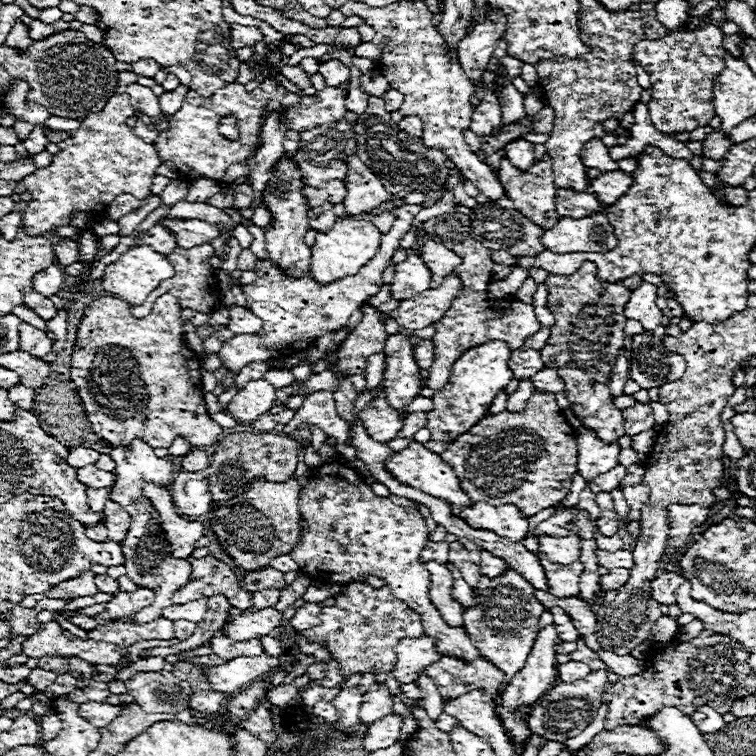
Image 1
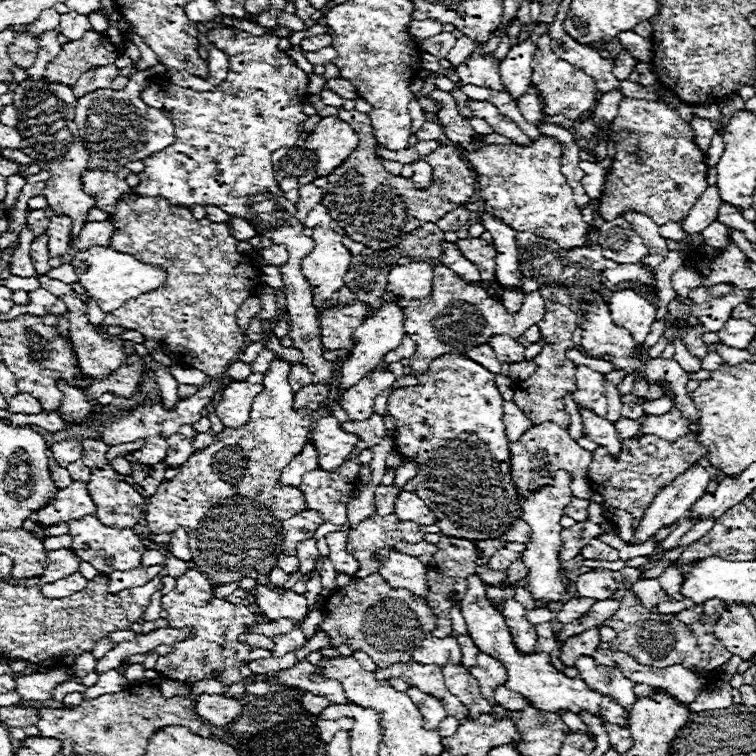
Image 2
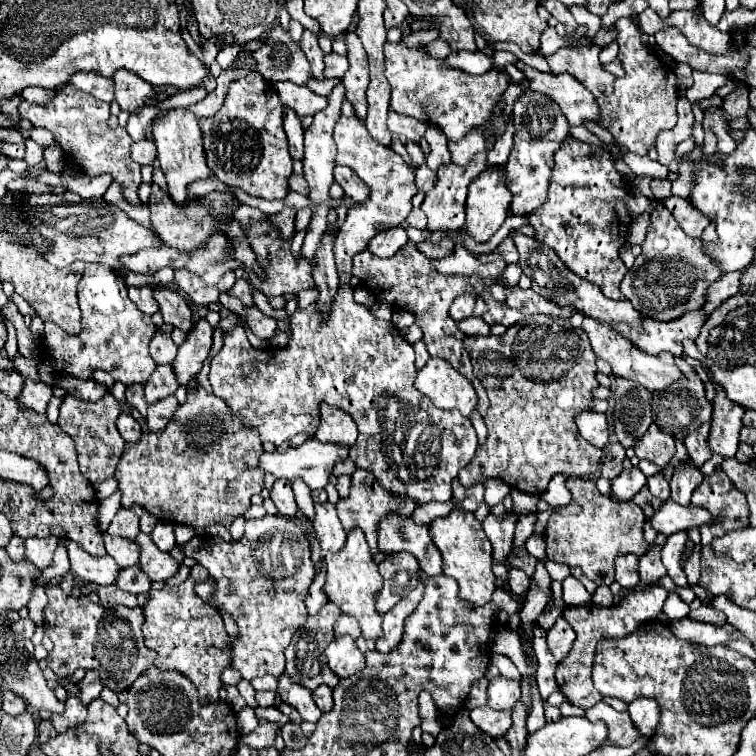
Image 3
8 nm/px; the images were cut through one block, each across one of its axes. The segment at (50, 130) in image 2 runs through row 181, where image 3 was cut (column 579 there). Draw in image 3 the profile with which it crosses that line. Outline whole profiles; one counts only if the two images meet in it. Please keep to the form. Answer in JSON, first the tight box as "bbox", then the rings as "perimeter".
{"bbox":[546,46,614,98],"perimeter":[[[578,46],[578,48],[560,48],[558,52],[546,56],[550,72],[560,74],[568,72],[576,80],[580,80],[596,98],[602,94],[610,94],[614,86],[614,76],[602,70],[598,60],[600,46]]]}

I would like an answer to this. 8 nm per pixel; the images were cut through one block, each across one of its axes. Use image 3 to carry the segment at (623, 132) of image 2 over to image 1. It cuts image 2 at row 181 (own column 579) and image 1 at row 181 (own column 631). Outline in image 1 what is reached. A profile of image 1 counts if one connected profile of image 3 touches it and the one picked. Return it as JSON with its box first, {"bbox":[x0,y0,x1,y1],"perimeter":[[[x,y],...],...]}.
{"bbox":[590,172,632,206],"perimeter":[[[602,172],[600,178],[590,182],[590,192],[596,194],[596,198],[606,206],[606,204],[614,204],[616,198],[620,198],[626,188],[632,186],[632,172]]]}

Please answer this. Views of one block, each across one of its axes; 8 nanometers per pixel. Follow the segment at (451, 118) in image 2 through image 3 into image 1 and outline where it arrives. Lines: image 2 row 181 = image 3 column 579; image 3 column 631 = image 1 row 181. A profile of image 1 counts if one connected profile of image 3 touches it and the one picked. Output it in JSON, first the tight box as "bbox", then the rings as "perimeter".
{"bbox":[498,152,560,230],"perimeter":[[[548,152],[542,156],[542,160],[534,162],[532,168],[528,170],[518,170],[506,156],[500,160],[500,168],[498,168],[498,178],[506,190],[506,196],[514,202],[514,206],[528,216],[534,224],[542,226],[544,230],[552,228],[552,224],[556,224],[556,220],[560,220],[560,216],[556,214],[556,186],[554,186],[554,170],[552,170],[552,158],[548,156]]]}

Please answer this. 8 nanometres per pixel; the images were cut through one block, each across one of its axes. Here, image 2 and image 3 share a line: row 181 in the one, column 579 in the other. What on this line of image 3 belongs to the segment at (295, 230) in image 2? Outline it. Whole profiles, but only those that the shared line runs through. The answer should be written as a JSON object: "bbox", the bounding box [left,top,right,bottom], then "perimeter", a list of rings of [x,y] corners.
{"bbox":[526,136,632,300],"perimeter":[[[572,136],[562,142],[554,160],[546,204],[526,216],[534,228],[534,238],[552,248],[574,274],[598,284],[604,296],[624,300],[620,282],[626,274],[626,266],[620,260],[620,248],[626,242],[626,232],[632,222],[626,208],[630,182],[620,176],[606,150]]]}

